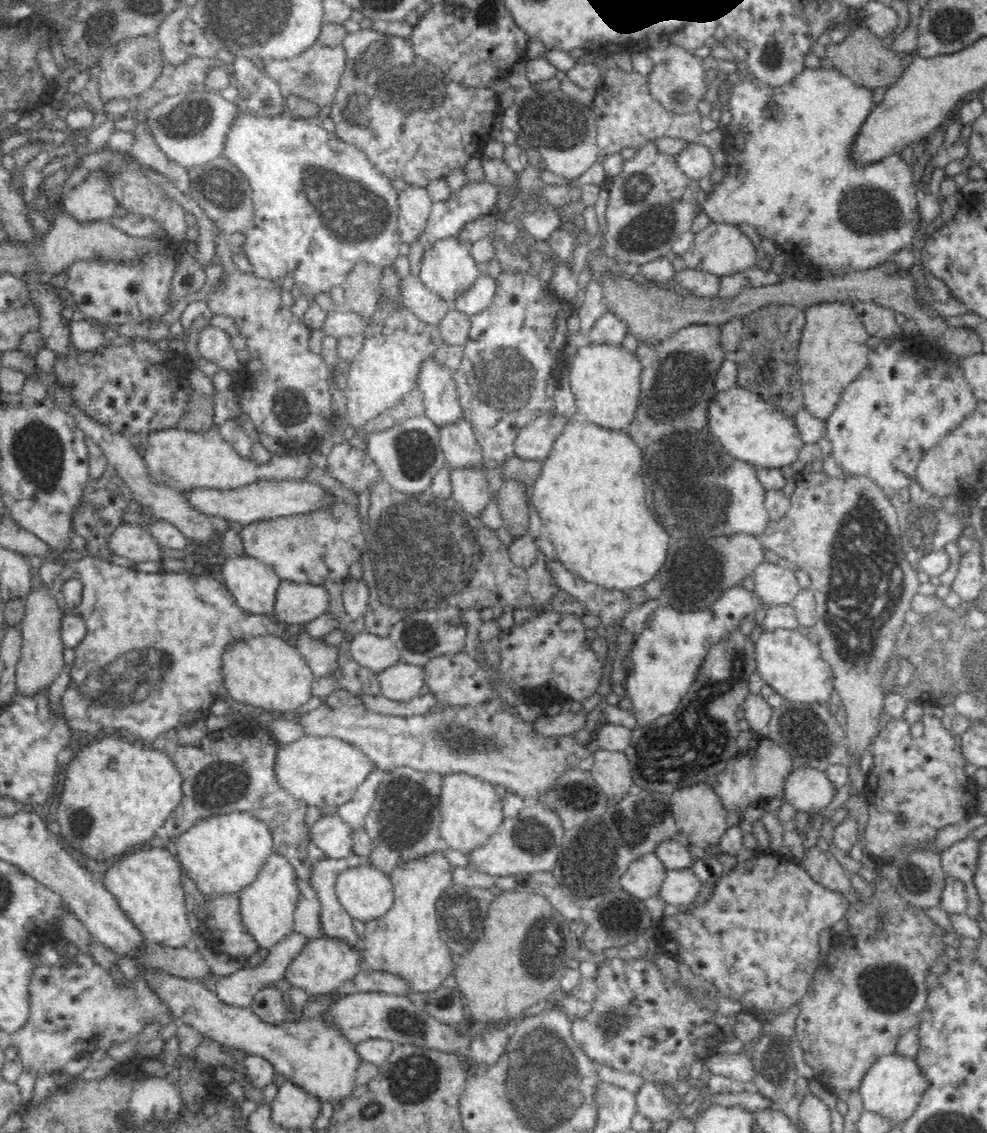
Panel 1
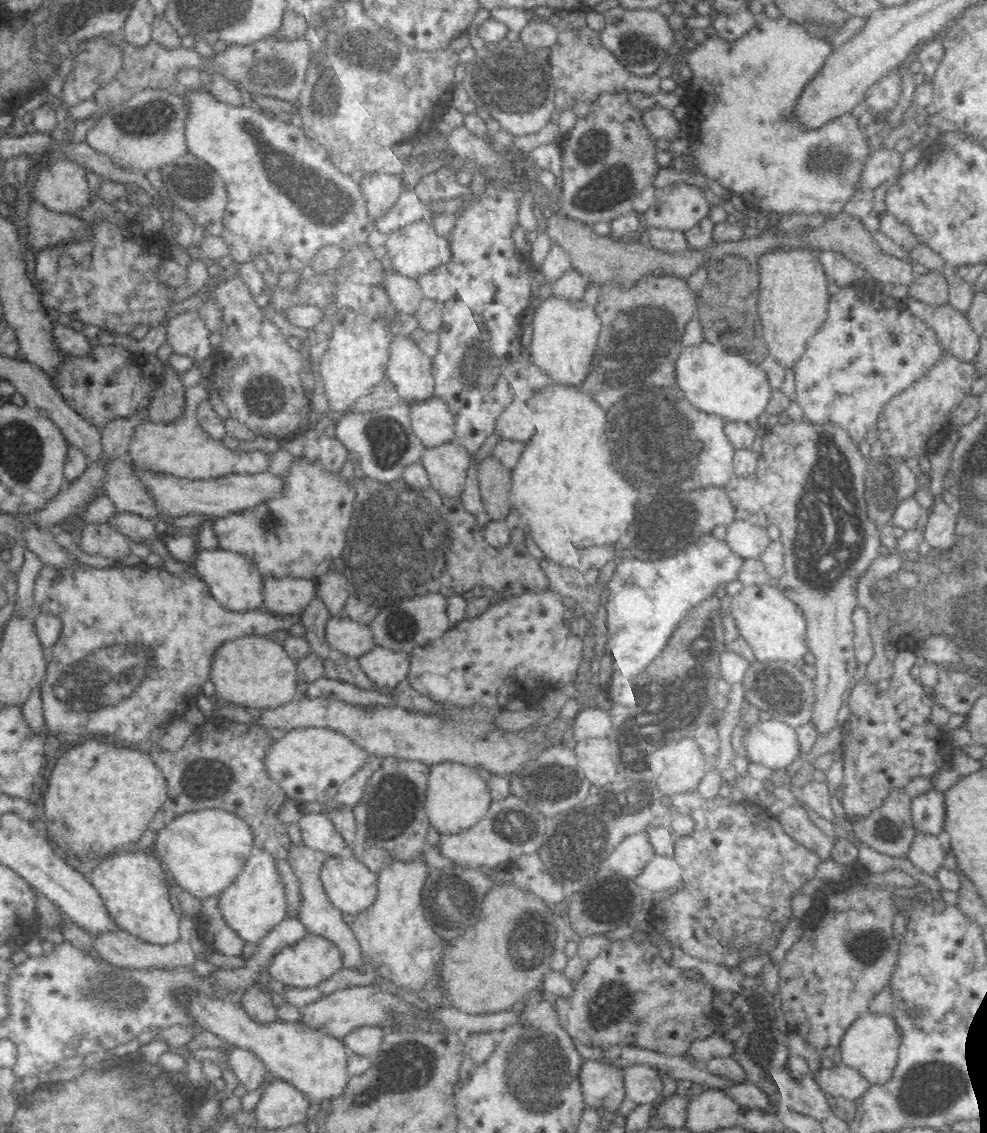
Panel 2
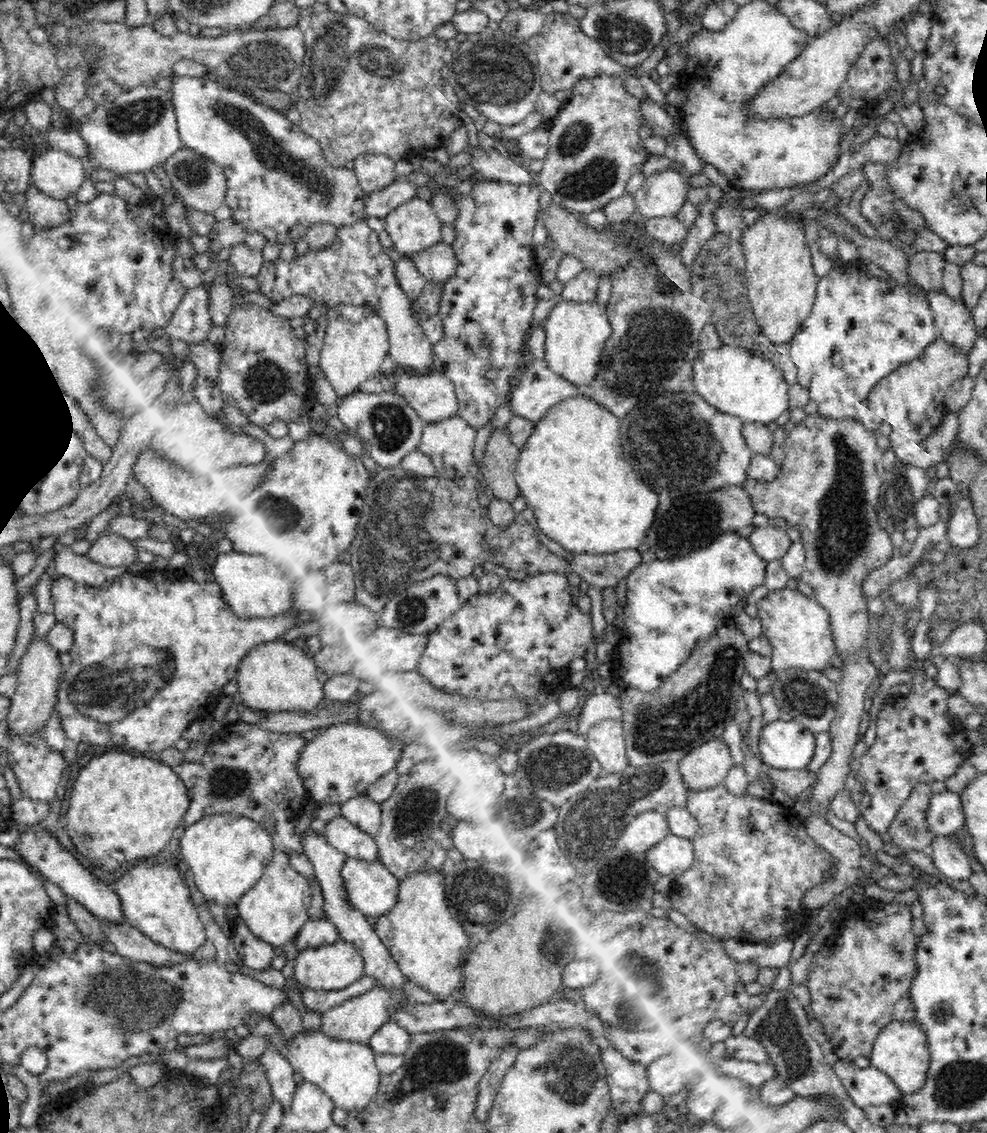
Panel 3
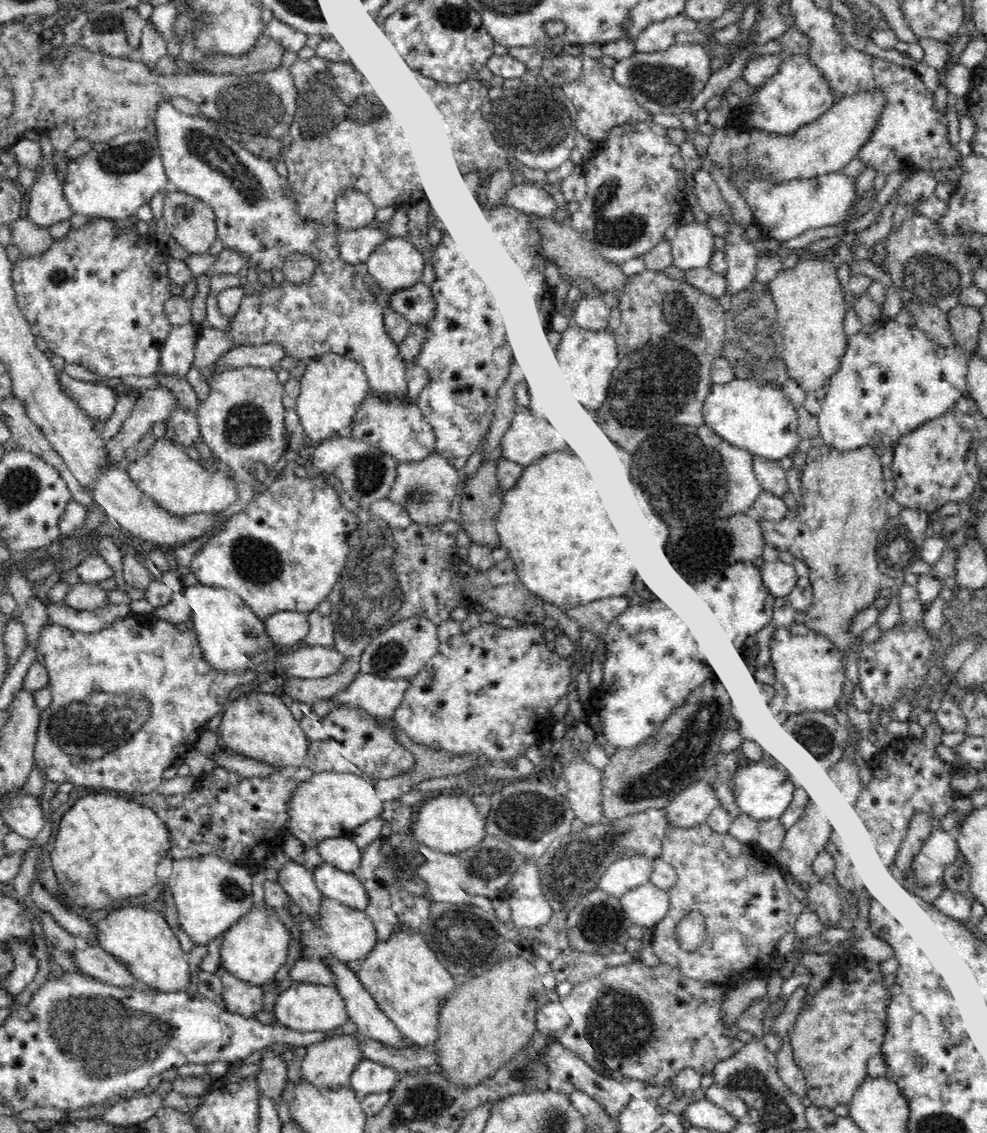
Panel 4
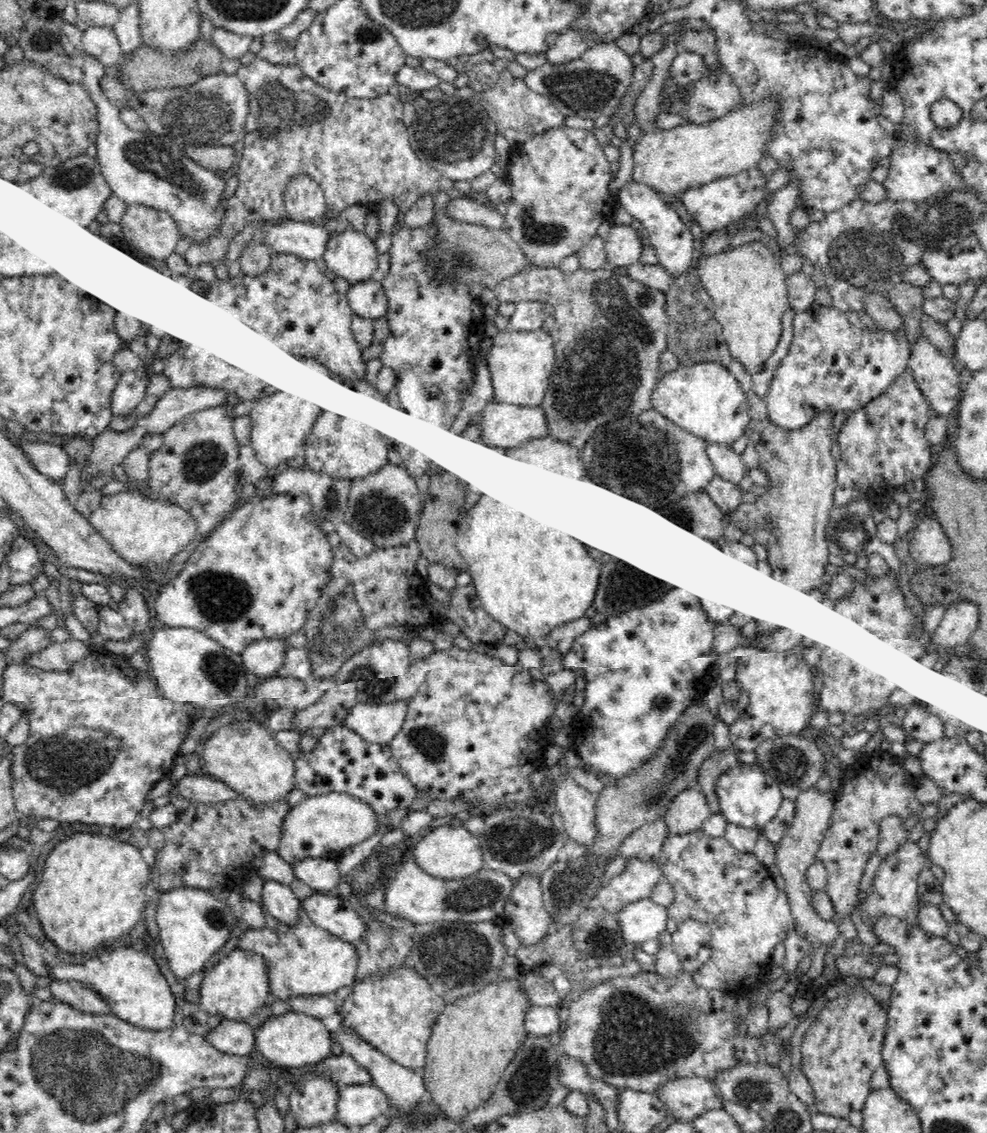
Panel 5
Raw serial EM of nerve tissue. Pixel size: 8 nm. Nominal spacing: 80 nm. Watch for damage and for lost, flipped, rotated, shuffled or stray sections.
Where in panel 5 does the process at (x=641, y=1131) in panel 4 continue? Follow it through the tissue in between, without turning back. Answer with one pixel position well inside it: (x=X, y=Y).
(x=636, y=1111)

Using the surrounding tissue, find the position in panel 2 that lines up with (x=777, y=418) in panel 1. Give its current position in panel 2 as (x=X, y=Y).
(x=743, y=373)

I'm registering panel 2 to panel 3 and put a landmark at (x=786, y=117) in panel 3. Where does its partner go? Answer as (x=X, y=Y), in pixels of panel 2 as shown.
(x=798, y=132)

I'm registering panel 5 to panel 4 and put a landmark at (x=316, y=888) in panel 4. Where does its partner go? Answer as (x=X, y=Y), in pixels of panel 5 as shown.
(x=303, y=915)

